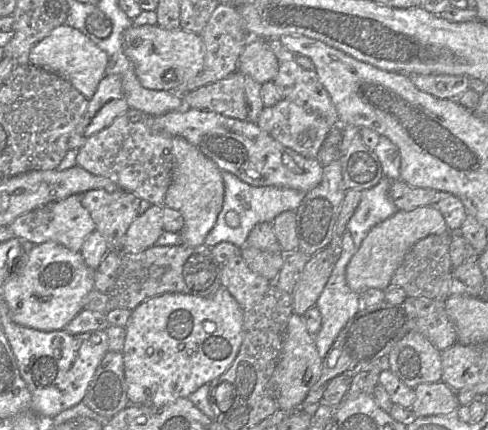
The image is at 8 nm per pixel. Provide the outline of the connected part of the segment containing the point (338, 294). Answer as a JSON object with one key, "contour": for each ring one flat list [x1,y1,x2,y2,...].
{"contour":[[348,230,342,235,342,252,334,269,316,302,316,307,321,313,322,324,320,330,314,335,315,344,321,359,325,357,341,330,347,322,361,310,361,296,352,291,346,282,346,268,358,249,355,248,353,239]]}

